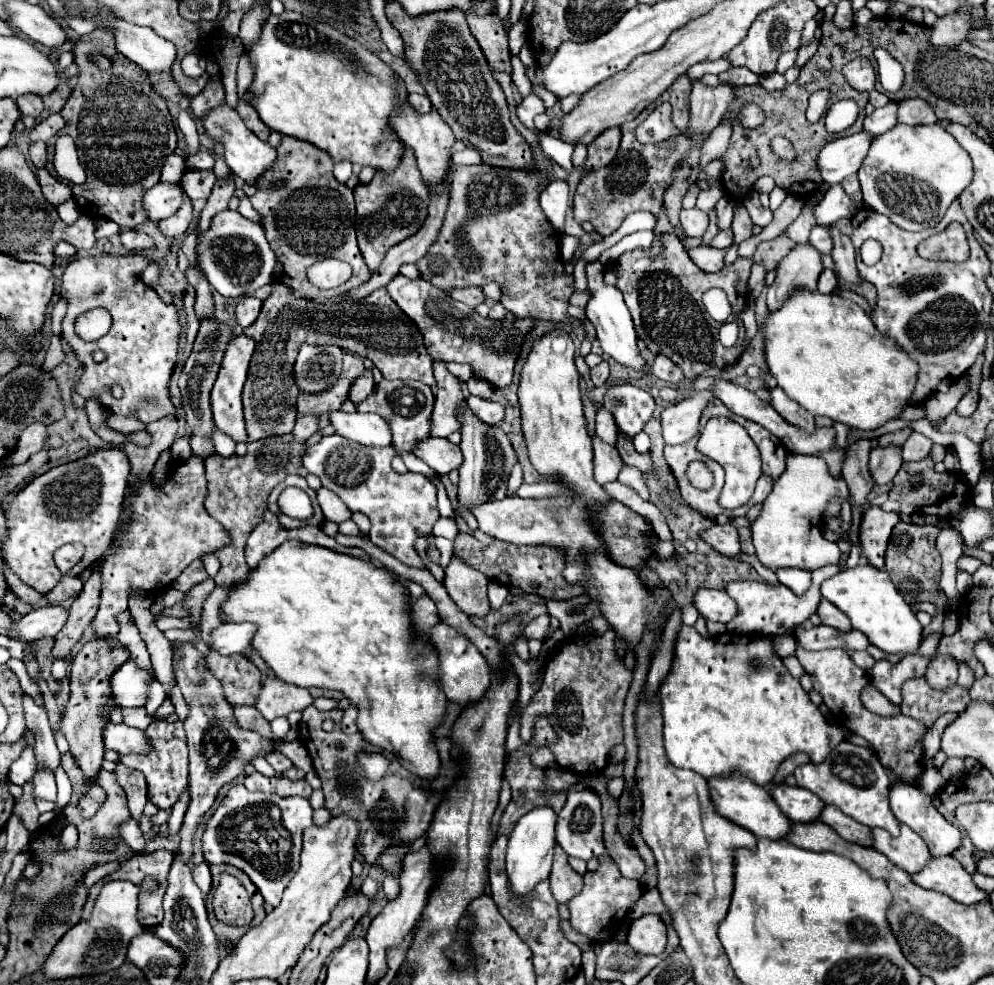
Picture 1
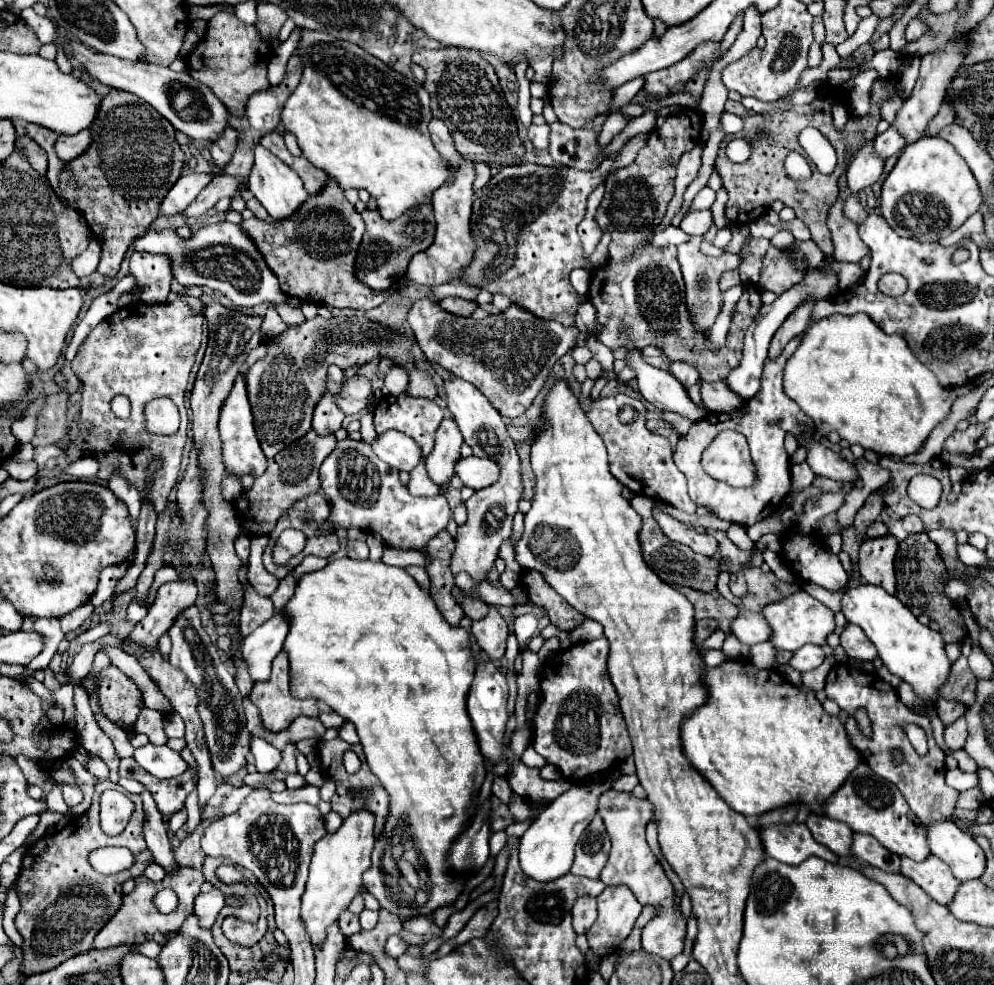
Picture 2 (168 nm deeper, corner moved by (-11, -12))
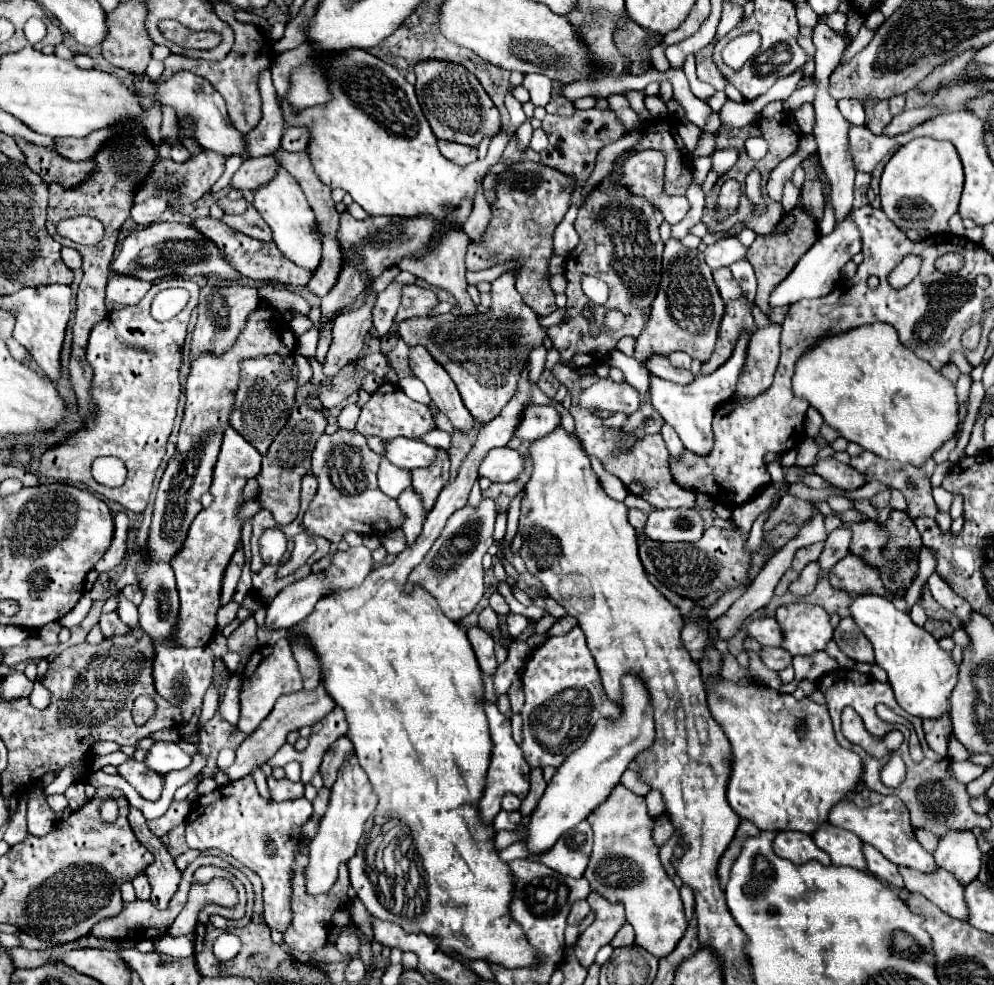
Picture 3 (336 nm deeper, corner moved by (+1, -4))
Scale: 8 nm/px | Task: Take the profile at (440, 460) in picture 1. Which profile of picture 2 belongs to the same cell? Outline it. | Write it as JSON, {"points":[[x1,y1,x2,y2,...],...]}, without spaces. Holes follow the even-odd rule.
{"points":[[460,458,458,464,454,464,454,472,464,486,470,486,474,490,486,488,498,480,498,466,488,458]]}

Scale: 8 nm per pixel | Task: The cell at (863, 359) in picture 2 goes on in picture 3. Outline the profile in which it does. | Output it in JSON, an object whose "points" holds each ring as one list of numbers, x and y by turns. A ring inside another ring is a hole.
{"points":[[882,322,820,340,798,360,792,388,796,396,806,398,810,406,814,406,824,416,824,422,836,428,846,440,860,444,864,450,870,450,884,460,924,466,924,462,932,458,932,454,942,448,950,436,956,436,960,428,956,386,944,378,940,370,934,370,926,360,918,358,910,348,906,348,898,340,896,330]]}

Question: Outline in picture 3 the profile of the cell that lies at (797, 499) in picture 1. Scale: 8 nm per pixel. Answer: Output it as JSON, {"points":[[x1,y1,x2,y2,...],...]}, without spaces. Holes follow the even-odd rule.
{"points":[[810,562,810,564,802,570,800,578,790,584,788,590,790,590,792,594,806,596,806,594,810,594,810,592,816,588,816,582,818,582,818,564,816,564,816,562]]}

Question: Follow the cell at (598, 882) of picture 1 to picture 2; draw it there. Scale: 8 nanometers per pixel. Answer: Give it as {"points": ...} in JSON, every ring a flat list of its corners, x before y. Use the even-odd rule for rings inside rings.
{"points":[[606,886,598,896,598,918,586,932,590,948,602,958,614,954,624,938,632,932,642,904,622,886]]}

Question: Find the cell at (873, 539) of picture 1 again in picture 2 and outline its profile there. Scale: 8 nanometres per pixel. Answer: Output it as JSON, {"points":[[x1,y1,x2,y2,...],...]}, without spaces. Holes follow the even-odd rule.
{"points":[[894,536,868,538,860,546,858,572,864,582,882,586,886,592,896,592,894,576,894,556,898,550,898,540]]}

